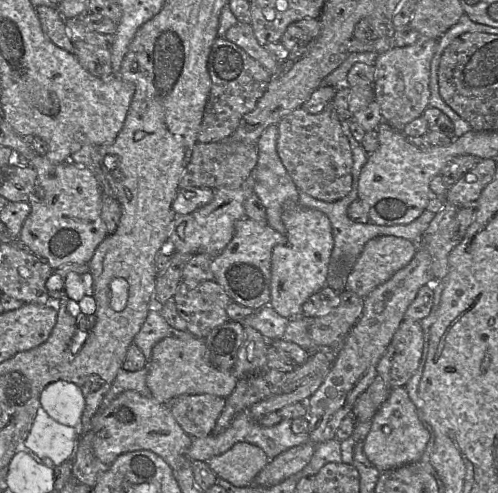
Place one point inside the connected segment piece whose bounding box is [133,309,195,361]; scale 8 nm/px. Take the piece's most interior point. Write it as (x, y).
(155, 328)

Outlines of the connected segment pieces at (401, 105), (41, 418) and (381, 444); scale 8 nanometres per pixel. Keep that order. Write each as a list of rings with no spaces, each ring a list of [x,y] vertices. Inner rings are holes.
[[[420,37],[409,46],[392,46],[386,52],[379,54],[374,63],[374,100],[380,107],[382,122],[387,122],[395,130],[402,131],[429,106],[430,66],[437,43],[437,39]]]
[[[40,406],[24,445],[55,473],[56,466],[73,461],[78,442],[79,429],[56,421]]]
[[[404,386],[391,389],[389,397],[372,419],[364,440],[364,453],[381,472],[420,461],[432,434],[420,420],[415,404]]]

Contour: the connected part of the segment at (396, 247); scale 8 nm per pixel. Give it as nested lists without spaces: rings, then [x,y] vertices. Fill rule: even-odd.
[[[396,236],[368,241],[348,275],[345,290],[364,298],[405,267],[417,251],[417,243]]]

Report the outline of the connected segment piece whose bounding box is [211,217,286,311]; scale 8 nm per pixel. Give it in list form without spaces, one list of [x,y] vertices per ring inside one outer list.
[[[243,217],[235,224],[233,238],[215,257],[211,270],[216,281],[233,302],[255,311],[270,303],[271,257],[276,245],[286,244],[286,237],[271,228],[268,223],[260,223]]]

